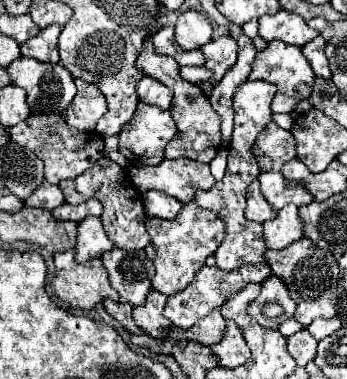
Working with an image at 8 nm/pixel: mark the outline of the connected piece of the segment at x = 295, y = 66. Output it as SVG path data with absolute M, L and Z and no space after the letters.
M275 40L275 42L269 42L265 50L257 52L249 78L251 80L273 82L277 86L277 94L275 94L275 100L273 100L273 110L275 112L293 112L295 104L299 100L305 100L311 94L315 74L313 74L309 62L307 62L307 58L301 54L299 46L289 46L289 44L283 44L283 42Z

